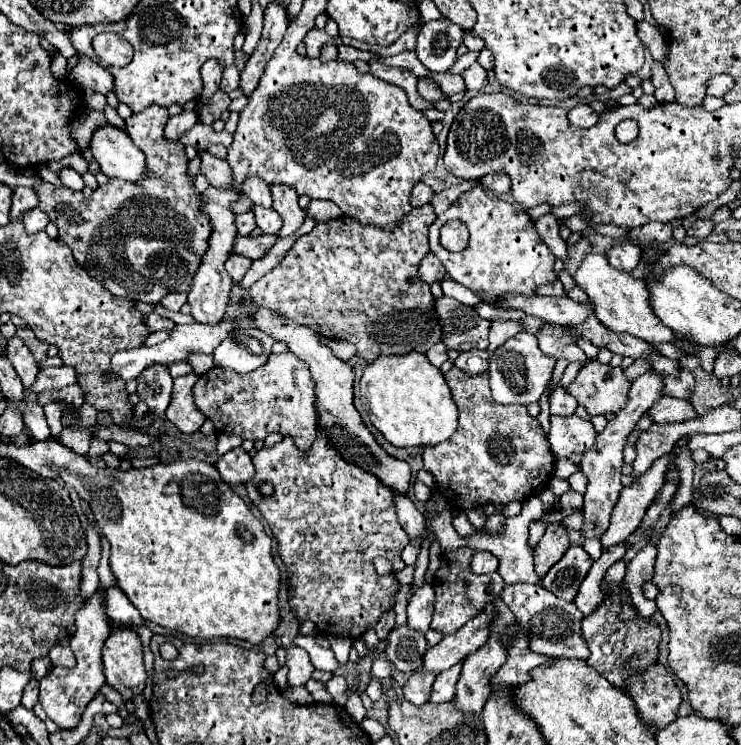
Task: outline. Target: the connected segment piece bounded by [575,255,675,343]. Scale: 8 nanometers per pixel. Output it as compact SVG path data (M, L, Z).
M587 255L575 273L575 281L579 283L579 287L585 289L585 293L593 301L597 319L613 333L629 333L647 343L673 343L675 341L673 331L667 325L663 325L659 317L655 315L645 281L633 279L631 273L611 267L603 255Z

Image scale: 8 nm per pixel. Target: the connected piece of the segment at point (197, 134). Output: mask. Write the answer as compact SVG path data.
M197 123L191 131L187 131L181 139L181 143L191 143L195 149L207 149L207 145L221 144L228 148L232 141L233 135L227 131L215 132L211 125Z

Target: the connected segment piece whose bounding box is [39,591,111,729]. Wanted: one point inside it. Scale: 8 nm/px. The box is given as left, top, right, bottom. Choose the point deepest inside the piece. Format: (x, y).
(64, 694)

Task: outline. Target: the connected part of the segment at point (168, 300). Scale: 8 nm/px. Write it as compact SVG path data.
M167 293L167 295L161 299L163 307L169 309L169 311L175 311L175 313L183 307L185 301L187 301L187 293Z

